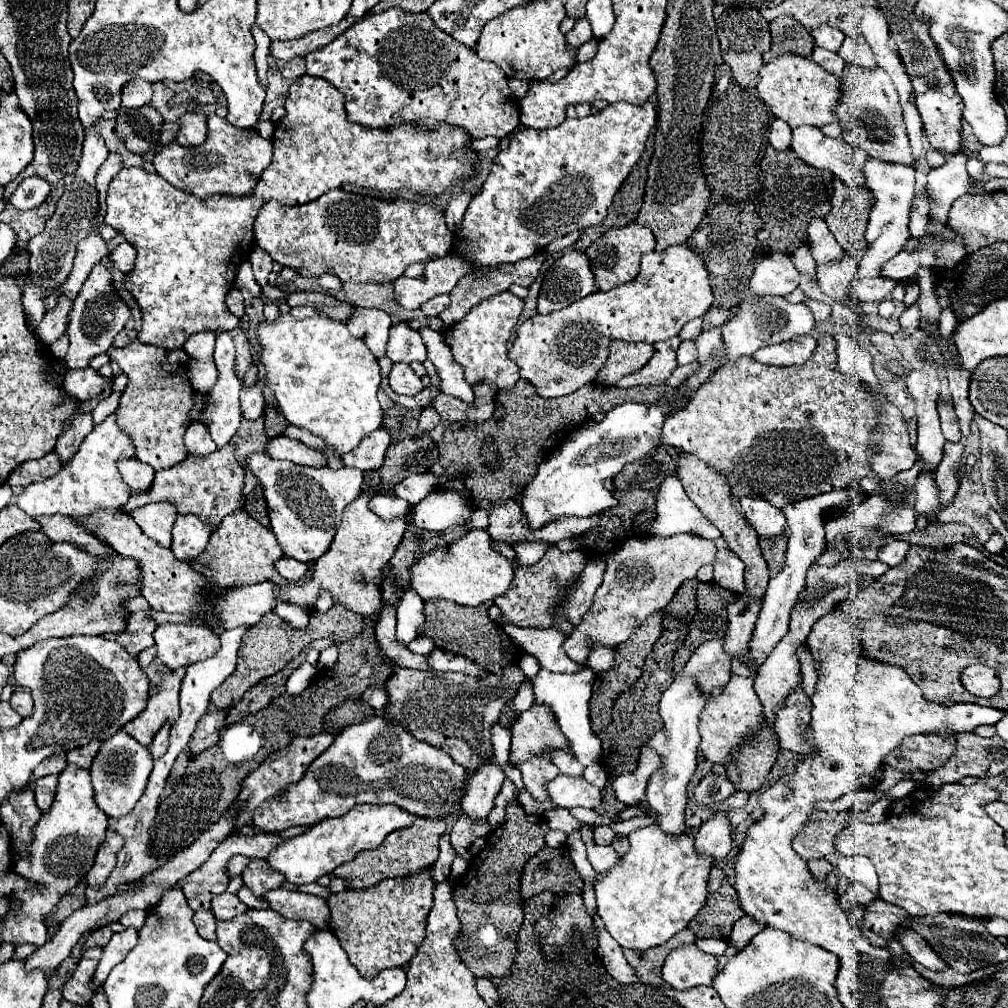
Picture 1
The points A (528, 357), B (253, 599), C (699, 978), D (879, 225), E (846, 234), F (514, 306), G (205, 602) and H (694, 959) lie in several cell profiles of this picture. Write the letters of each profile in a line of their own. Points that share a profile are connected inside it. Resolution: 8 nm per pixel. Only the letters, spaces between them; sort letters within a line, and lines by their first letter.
A
B G
C H
D
E
F

